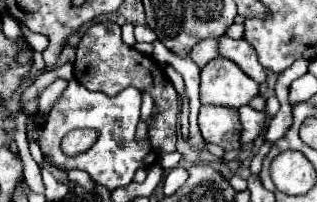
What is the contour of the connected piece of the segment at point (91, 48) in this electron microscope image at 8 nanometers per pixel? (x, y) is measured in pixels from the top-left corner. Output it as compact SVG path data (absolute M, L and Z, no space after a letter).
M98 22L92 24L86 34L82 36L78 50L76 50L76 60L74 60L74 78L84 84L88 90L104 92L106 96L116 96L122 92L126 86L134 86L136 90L150 92L154 100L154 108L158 108L152 124L150 124L150 142L158 154L174 152L176 150L176 134L178 134L178 112L180 112L180 102L174 86L166 78L164 70L158 66L158 62L142 54L130 46L126 46L120 38L120 26L116 22Z

